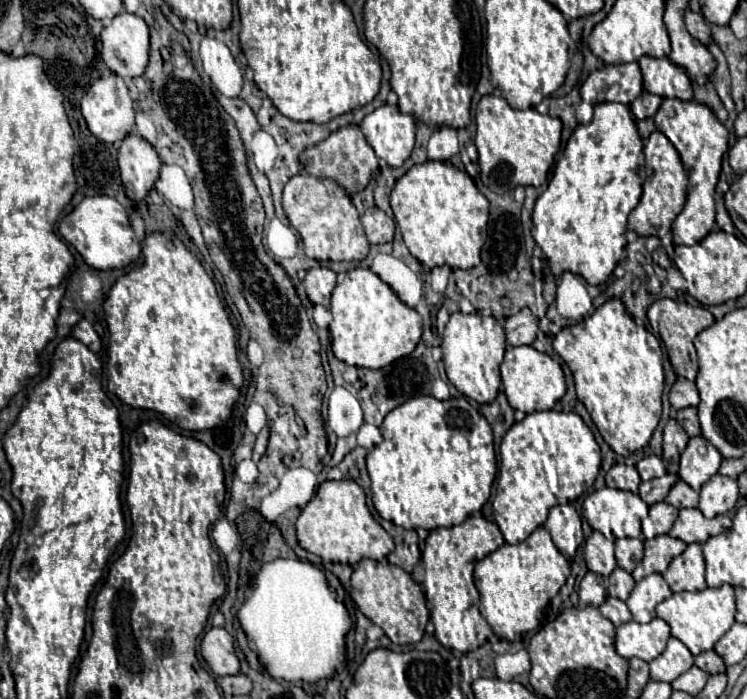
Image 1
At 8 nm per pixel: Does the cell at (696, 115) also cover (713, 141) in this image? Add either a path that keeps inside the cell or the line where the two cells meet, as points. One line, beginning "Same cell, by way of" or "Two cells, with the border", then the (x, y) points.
Same cell, by way of (706, 126)

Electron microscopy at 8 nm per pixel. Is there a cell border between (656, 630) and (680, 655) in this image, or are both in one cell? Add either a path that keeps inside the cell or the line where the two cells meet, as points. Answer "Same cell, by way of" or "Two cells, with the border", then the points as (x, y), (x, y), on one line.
Two cells, with the border (648, 662), (653, 661), (655, 657), (663, 653), (667, 646), (667, 641), (672, 636)

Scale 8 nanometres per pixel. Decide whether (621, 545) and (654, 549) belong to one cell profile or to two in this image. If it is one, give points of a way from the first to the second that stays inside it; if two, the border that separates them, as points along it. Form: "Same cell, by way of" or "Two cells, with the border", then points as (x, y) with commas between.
Two cells, with the border (631, 573), (635, 570), (635, 567), (642, 561), (642, 558), (644, 557), (643, 538)

